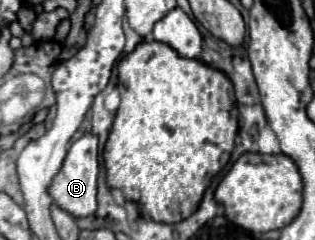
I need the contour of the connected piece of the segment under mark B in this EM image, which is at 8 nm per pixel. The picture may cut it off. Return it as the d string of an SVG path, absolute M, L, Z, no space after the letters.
M89 133L77 139L69 147L65 163L57 173L57 177L53 179L53 185L49 191L53 201L61 209L73 213L75 217L87 217L97 211L97 179L99 179L99 139L97 135Z

